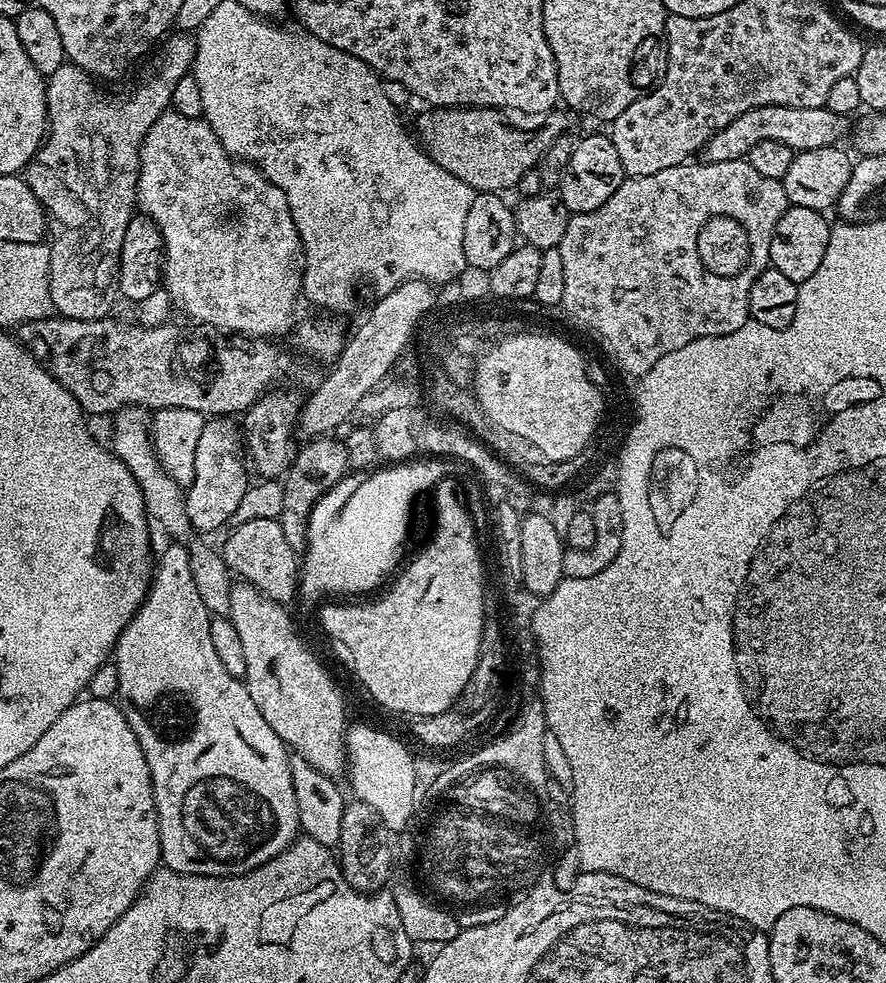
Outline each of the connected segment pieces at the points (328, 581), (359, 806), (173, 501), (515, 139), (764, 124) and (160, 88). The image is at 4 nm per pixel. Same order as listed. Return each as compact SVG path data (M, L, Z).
M432 458L427 462L429 464L400 462L366 476L365 482L351 495L330 528L313 545L307 546L298 576L301 601L316 600L319 596L356 598L359 592L368 592L384 579L389 579L388 571L396 563L401 563L400 551L408 536L408 515L412 512L416 495L427 488L428 491L435 489L446 476L443 459Z
M358 799L345 803L338 859L346 882L350 882L356 892L379 893L389 883L389 877L394 871L392 854L394 858L394 834L384 825L382 818L378 818L378 813Z
M122 408L111 417L112 420L112 444L111 451L130 470L140 487L140 493L144 499L144 511L153 521L160 523L164 532L169 532L172 538L184 538L187 532L193 531L192 523L186 514L186 502L184 501L185 489L178 484L159 464L149 433L150 416L143 408Z
M432 108L424 111L428 112L422 113L417 118L417 134L415 133L424 151L433 162L442 166L442 170L466 182L466 186L470 186L477 194L481 192L504 194L507 193L507 188L515 189L522 174L535 169L544 151L561 135L561 131L556 129L556 124L552 120L546 121L537 132L523 132L520 128L511 128L495 108Z
M758 106L754 110L746 110L746 114L738 114L730 126L718 130L704 143L702 149L703 163L730 162L743 160L749 150L758 146L758 142L782 142L792 148L793 153L806 150L830 148L841 143L840 139L850 132L849 117L834 114L826 107L814 106Z
M188 34L169 35L163 41L162 47L164 49L160 52L160 69L157 70L156 77L149 84L142 85L137 92L107 92L104 89L107 87L97 83L93 77L81 70L77 64L69 64L67 62L62 66L58 66L58 70L54 70L52 76L47 77L46 106L48 107L48 126L46 129L46 139L41 144L39 150L36 151L36 155L33 156L28 167L24 169L22 178L28 183L30 190L34 190L34 194L38 198L38 202L43 206L48 219L46 228L50 233L50 274L48 275L50 302L53 309L66 320L103 320L111 313L108 311L115 306L116 300L118 301L116 283L118 282L118 270L120 269L120 251L122 250L122 238L126 238L126 226L132 221L134 215L136 183L140 173L140 147L150 130L150 126L154 126L154 122L158 117L171 105L174 82L178 82L178 78L189 75L192 60L196 57L195 39Z

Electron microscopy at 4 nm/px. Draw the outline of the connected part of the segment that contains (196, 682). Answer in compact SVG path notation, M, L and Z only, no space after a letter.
M172 542L172 545L161 554L160 560L158 556L154 564L154 575L148 585L148 595L140 603L140 609L132 615L132 620L122 630L120 639L116 641L115 699L118 701L120 713L137 738L138 746L142 748L150 772L163 867L187 876L240 876L244 872L261 868L266 862L270 862L270 858L289 848L300 832L298 802L294 798L294 782L290 778L288 766L290 754L286 745L278 738L278 734L270 730L258 706L254 706L254 698L250 698L243 679L226 674L226 670L222 670L222 661L218 659L218 653L214 650L214 642L210 642L210 614L198 594L198 586L194 586L194 574L190 574L188 562L188 548L180 544L183 543Z

